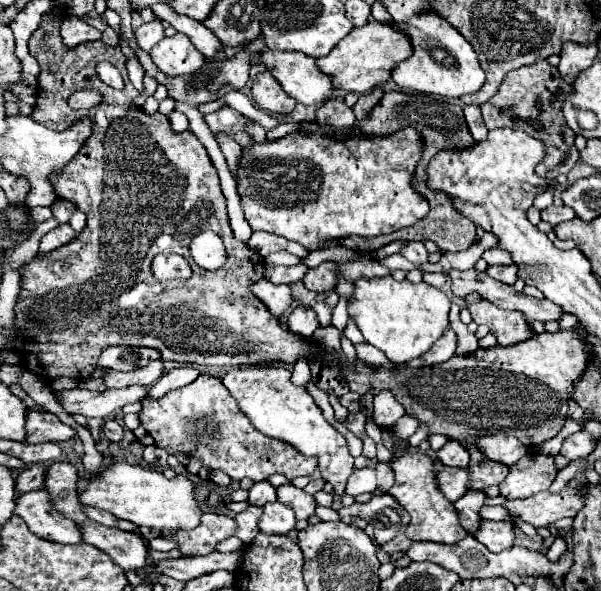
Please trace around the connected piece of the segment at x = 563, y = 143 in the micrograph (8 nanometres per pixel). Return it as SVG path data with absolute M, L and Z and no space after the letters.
M547 60L511 70L501 82L499 92L481 106L483 122L489 130L515 128L545 142L547 156L543 158L541 166L537 166L537 172L539 176L557 178L559 174L567 174L579 160L579 150L573 144L575 132L567 126L563 116L563 100L571 96L571 90L573 88L559 76L555 66L547 64Z

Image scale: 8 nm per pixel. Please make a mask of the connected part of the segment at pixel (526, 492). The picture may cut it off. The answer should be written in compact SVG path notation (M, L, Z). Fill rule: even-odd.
M531 454L509 466L509 474L499 484L499 492L509 500L529 498L537 492L549 490L555 476L557 476L555 456Z

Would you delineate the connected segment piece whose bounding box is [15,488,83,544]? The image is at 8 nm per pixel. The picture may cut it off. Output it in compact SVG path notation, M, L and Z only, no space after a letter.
M33 490L19 496L15 512L25 520L29 530L39 538L63 544L81 544L83 530L75 520L67 520L53 504L47 492Z

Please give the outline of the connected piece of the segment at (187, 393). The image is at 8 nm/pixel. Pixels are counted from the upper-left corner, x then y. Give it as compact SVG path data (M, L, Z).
M201 374L195 382L171 390L159 400L145 398L139 412L141 426L153 436L155 444L169 454L185 452L203 460L203 466L223 470L233 480L251 478L253 482L267 480L273 474L285 474L289 480L297 476L309 476L317 468L317 458L307 458L293 446L271 440L257 432L247 416L239 410L237 402L229 396L221 378Z

